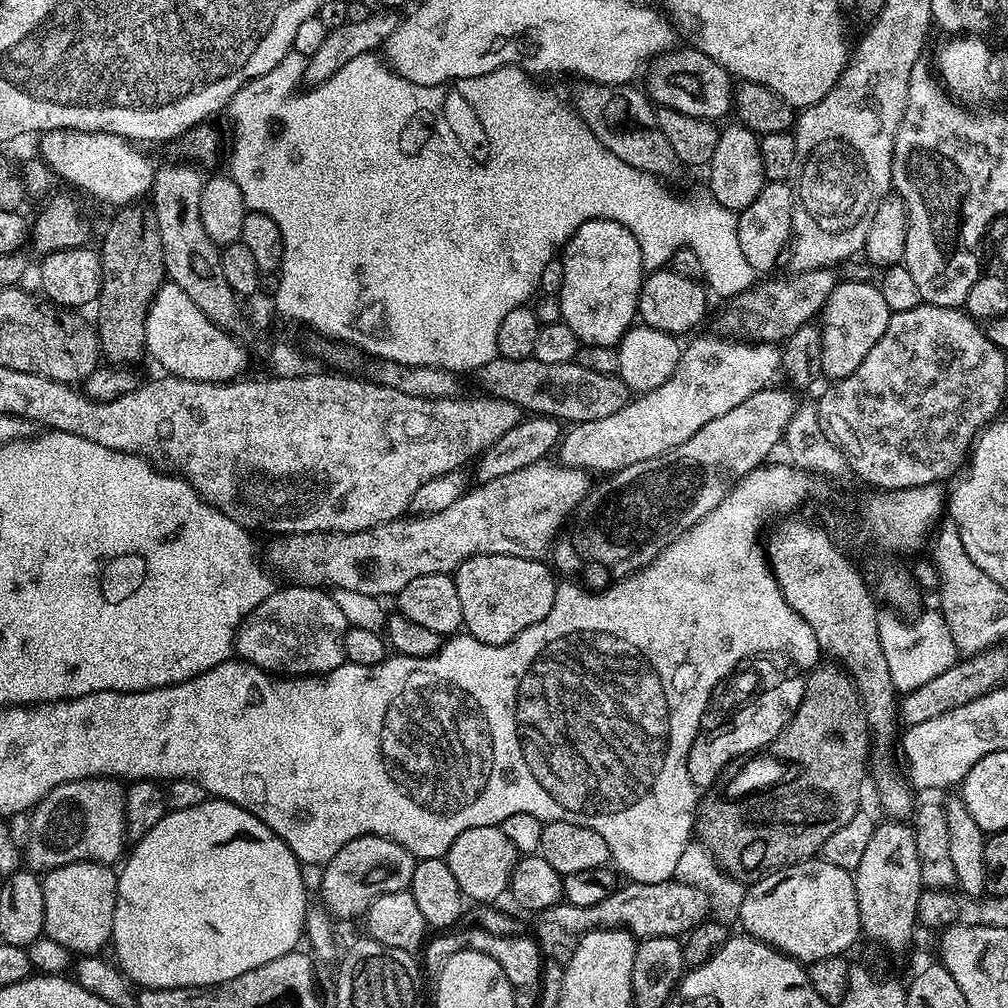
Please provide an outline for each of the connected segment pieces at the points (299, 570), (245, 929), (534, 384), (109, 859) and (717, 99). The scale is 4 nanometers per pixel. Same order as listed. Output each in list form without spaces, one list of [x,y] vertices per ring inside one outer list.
[[[545,458],[484,484],[479,483],[474,489],[467,489],[461,498],[440,512],[412,514],[407,518],[391,520],[357,532],[298,532],[281,535],[272,544],[272,560],[277,568],[275,571],[289,576],[292,579],[289,581],[300,586],[331,586],[385,598],[384,596],[395,597],[403,588],[410,586],[414,578],[434,573],[455,573],[460,564],[470,557],[502,554],[531,560],[541,559],[547,555],[563,527],[562,520],[575,511],[592,485],[591,477],[584,469],[566,467],[550,461]]]
[[[209,798],[198,806],[190,806],[190,810],[169,810],[164,813],[162,822],[147,832],[141,840],[135,841],[136,848],[127,853],[123,861],[124,869],[119,869],[116,878],[116,905],[114,906],[114,926],[112,927],[111,947],[116,947],[115,963],[133,985],[146,988],[197,988],[210,986],[218,982],[226,982],[230,978],[238,978],[238,974],[246,974],[246,970],[254,970],[258,966],[266,966],[266,962],[274,962],[274,958],[282,958],[282,954],[297,951],[299,942],[306,932],[306,917],[310,911],[310,893],[302,886],[300,861],[282,842],[270,826],[263,824],[258,817],[250,814],[242,806],[231,804],[229,800]]]
[[[501,355],[477,368],[474,379],[483,391],[498,400],[509,400],[525,413],[550,416],[569,425],[594,422],[594,418],[606,418],[618,414],[622,406],[630,402],[630,389],[618,374],[599,373],[578,363],[538,362],[534,358],[511,361]]]
[[[95,776],[94,778],[86,778],[85,780],[75,780],[74,782],[66,782],[62,786],[58,786],[54,790],[50,790],[50,794],[46,794],[46,798],[41,800],[35,808],[31,809],[32,825],[30,826],[30,842],[22,849],[23,859],[26,861],[27,867],[37,874],[47,874],[53,872],[55,868],[61,868],[67,864],[82,864],[91,862],[93,864],[115,865],[115,860],[119,861],[125,855],[126,833],[124,831],[124,819],[126,818],[126,798],[124,797],[125,785],[119,780],[114,780],[106,776]]]
[[[691,46],[657,56],[648,66],[646,92],[659,107],[673,108],[682,114],[690,114],[690,118],[702,118],[720,122],[724,115],[734,108],[734,80],[725,68],[714,58],[702,54]]]

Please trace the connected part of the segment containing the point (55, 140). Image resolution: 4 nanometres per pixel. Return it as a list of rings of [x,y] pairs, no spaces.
[[[55,128],[39,137],[39,159],[47,164],[55,177],[105,200],[115,206],[132,205],[143,201],[151,193],[156,180],[157,165],[139,152],[137,145],[113,132],[73,132]]]

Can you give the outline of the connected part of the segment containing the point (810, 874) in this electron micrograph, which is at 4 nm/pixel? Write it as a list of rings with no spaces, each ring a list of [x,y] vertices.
[[[823,858],[777,868],[751,881],[738,921],[747,935],[801,962],[845,955],[847,948],[862,936],[853,873]]]

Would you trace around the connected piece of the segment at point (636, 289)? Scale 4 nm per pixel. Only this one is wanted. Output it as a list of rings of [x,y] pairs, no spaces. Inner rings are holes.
[[[613,220],[582,222],[564,245],[561,264],[561,321],[574,330],[581,345],[616,348],[637,319],[640,287],[646,275],[642,250],[634,234]]]

